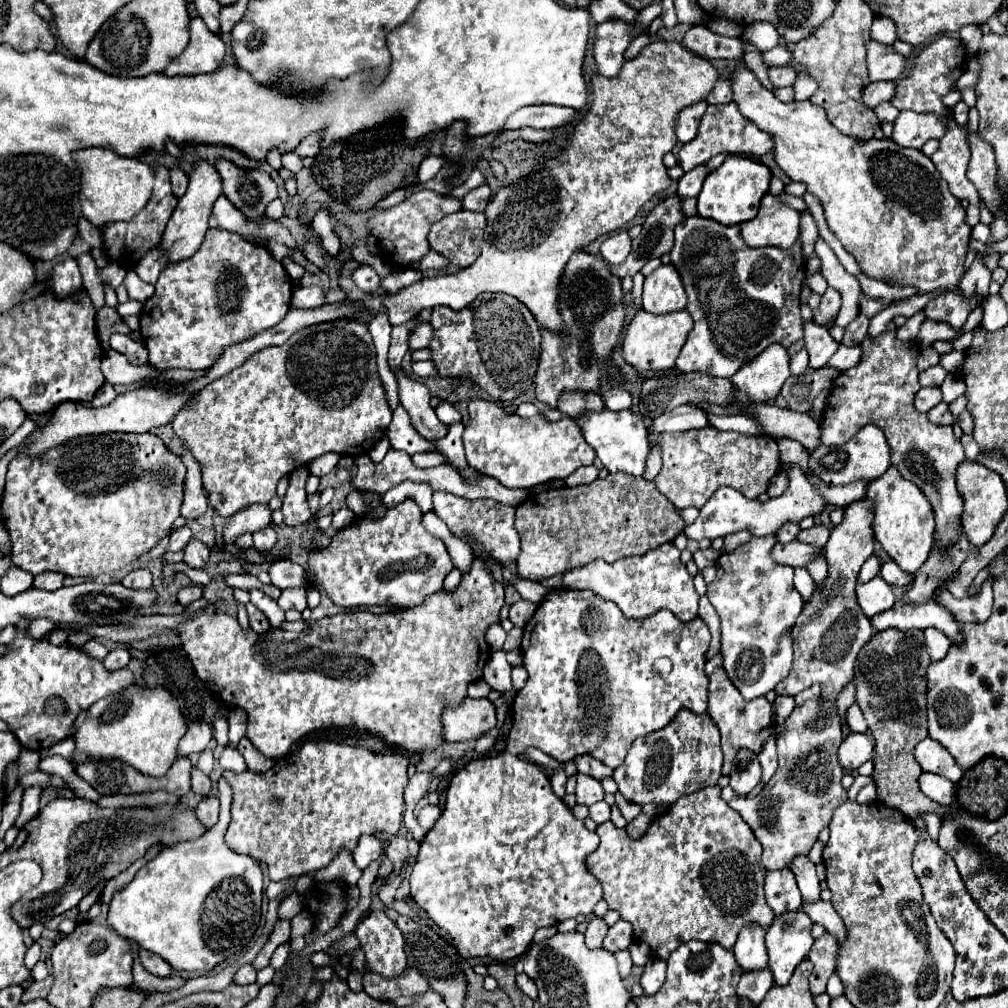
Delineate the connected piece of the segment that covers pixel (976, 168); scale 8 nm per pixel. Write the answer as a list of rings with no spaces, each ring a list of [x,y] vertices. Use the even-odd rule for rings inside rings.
[[[968,135],[968,143],[970,143],[970,151],[972,151],[972,159],[970,159],[970,181],[978,189],[980,197],[986,203],[986,207],[992,213],[996,213],[1002,199],[994,191],[994,185],[996,185],[994,151],[978,135]]]

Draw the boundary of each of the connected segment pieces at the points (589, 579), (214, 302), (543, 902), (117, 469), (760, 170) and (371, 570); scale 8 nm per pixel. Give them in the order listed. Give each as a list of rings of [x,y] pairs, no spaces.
[[[664,543],[660,545],[660,549],[644,553],[640,557],[622,557],[612,565],[604,561],[592,561],[580,569],[564,573],[562,587],[572,591],[588,589],[604,601],[616,603],[620,611],[632,619],[648,617],[652,613],[658,613],[660,609],[672,611],[680,621],[692,621],[698,617],[700,597],[694,589],[692,575],[680,561],[680,551],[674,547],[674,543]]]
[[[208,229],[200,249],[192,257],[168,263],[160,271],[154,295],[142,305],[140,335],[150,351],[148,361],[158,369],[180,367],[206,371],[218,361],[228,345],[236,345],[272,325],[278,325],[290,309],[290,297],[292,281],[282,263],[278,263],[266,247],[252,245],[240,235],[222,229]]]
[[[504,753],[498,757],[480,757],[476,761],[470,761],[468,765],[464,765],[462,769],[458,769],[452,775],[452,781],[450,781],[450,787],[446,793],[446,809],[442,811],[436,825],[420,841],[420,853],[414,861],[414,869],[410,875],[410,895],[416,895],[416,905],[420,909],[424,909],[428,913],[428,917],[432,921],[436,921],[436,925],[440,929],[448,931],[454,947],[458,947],[458,953],[462,957],[466,957],[466,959],[468,957],[490,957],[494,961],[508,961],[508,959],[520,957],[530,947],[536,929],[546,927],[546,925],[556,925],[564,919],[576,917],[578,913],[590,915],[594,911],[594,905],[602,899],[602,885],[588,871],[586,857],[598,847],[600,839],[596,833],[592,833],[584,827],[584,821],[580,821],[572,815],[570,808],[576,804],[574,794],[566,794],[562,801],[560,797],[556,797],[552,793],[550,781],[546,779],[546,775],[542,773],[540,767],[536,767],[534,763],[530,763],[526,759],[518,759],[516,755],[510,755],[510,753]]]
[[[104,433],[104,435],[88,435],[88,437],[78,437],[72,439],[56,449],[50,449],[44,457],[40,459],[28,459],[28,457],[14,457],[8,465],[8,475],[6,475],[6,489],[2,495],[2,521],[6,529],[10,531],[12,539],[12,563],[24,571],[30,571],[32,575],[38,575],[42,571],[62,571],[70,577],[98,577],[102,573],[114,573],[122,569],[124,565],[130,565],[138,561],[144,553],[152,551],[172,529],[172,523],[180,517],[180,505],[184,497],[184,477],[186,477],[186,467],[182,459],[166,449],[164,441],[154,435],[154,433]]]
[[[728,157],[716,171],[706,177],[698,195],[698,215],[720,221],[722,225],[738,225],[754,219],[760,207],[760,199],[768,193],[770,177],[770,169],[762,163],[742,157]]]
[[[404,499],[396,507],[388,509],[386,517],[376,521],[362,519],[350,523],[346,529],[340,529],[332,543],[324,551],[310,551],[308,557],[308,569],[316,577],[318,587],[332,599],[334,605],[340,607],[360,607],[360,605],[388,605],[388,607],[412,607],[420,605],[426,595],[432,595],[442,589],[444,577],[452,571],[450,555],[444,547],[444,543],[420,525],[422,511],[416,505],[414,499]]]

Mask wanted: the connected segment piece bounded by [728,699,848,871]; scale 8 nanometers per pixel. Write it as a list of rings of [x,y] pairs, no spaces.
[[[820,699],[806,701],[786,719],[784,731],[778,735],[778,769],[756,797],[736,797],[728,805],[742,815],[764,849],[762,863],[768,871],[790,867],[792,859],[808,855],[818,833],[830,823],[832,811],[848,799],[842,787],[842,767],[838,763],[838,747],[842,743],[842,727],[836,709],[820,709]]]

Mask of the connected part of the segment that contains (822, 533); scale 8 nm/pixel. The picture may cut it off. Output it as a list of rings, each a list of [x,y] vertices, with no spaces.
[[[814,525],[810,529],[802,529],[796,537],[796,541],[802,541],[802,543],[808,543],[808,545],[814,545],[818,549],[822,549],[828,541],[828,535],[830,535],[830,529],[826,525]]]

